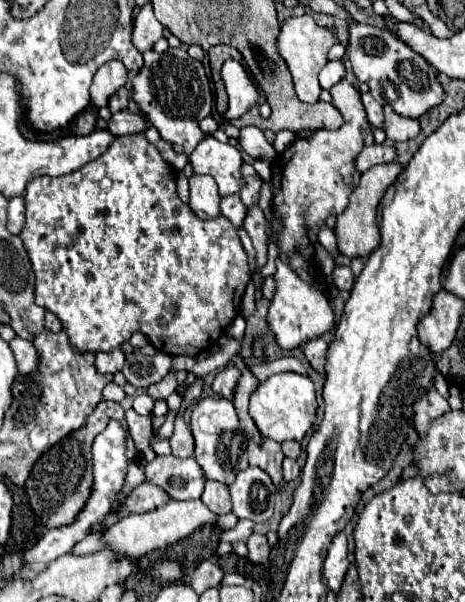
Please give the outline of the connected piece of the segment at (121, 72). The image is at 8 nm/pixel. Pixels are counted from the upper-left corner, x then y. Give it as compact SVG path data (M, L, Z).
M109 61L103 65L91 85L91 101L97 107L107 107L109 99L127 83L127 69L119 61Z

